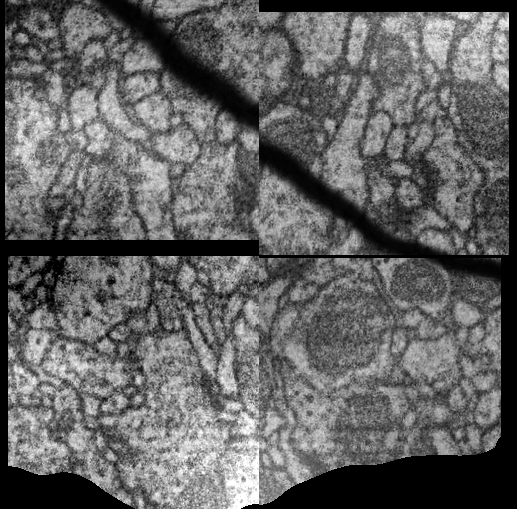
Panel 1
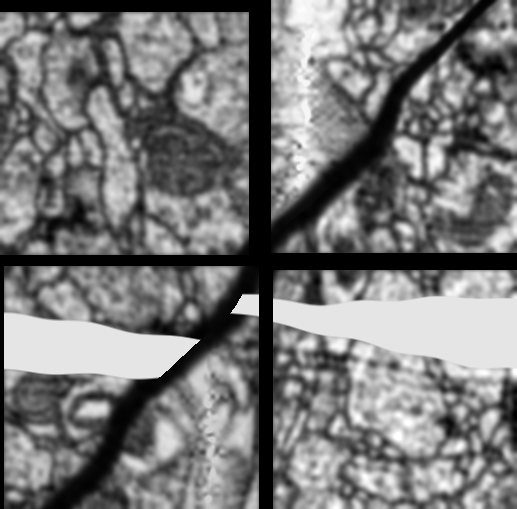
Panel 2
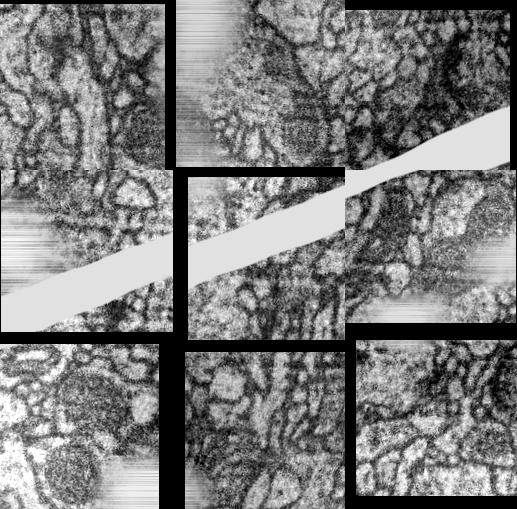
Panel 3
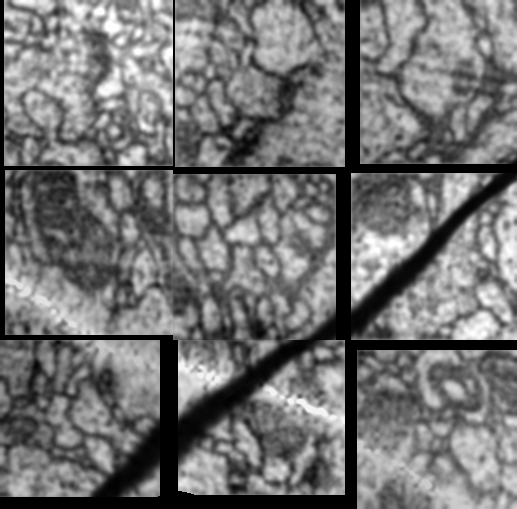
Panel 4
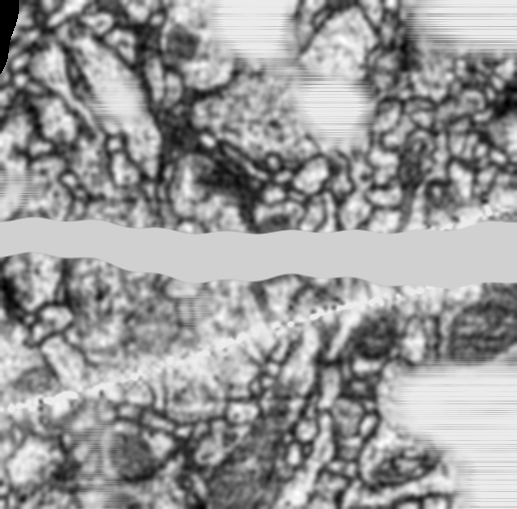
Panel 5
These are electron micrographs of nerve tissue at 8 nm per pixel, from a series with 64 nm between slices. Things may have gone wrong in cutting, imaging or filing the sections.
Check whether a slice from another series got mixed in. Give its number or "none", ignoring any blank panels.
none

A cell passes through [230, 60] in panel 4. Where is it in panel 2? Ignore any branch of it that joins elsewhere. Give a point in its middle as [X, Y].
[389, 11]

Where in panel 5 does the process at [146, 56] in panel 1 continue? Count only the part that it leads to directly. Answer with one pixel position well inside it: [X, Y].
[386, 162]

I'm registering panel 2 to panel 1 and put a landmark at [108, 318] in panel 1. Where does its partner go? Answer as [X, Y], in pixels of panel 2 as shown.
[388, 425]

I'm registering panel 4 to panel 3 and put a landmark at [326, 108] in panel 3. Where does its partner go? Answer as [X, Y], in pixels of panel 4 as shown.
[232, 131]

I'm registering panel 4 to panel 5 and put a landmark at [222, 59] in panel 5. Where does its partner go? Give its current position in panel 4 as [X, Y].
[415, 74]

